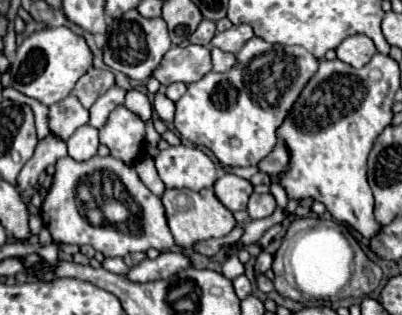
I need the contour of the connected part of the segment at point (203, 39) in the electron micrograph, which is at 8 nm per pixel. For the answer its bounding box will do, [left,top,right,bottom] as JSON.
[190,20,216,46]

